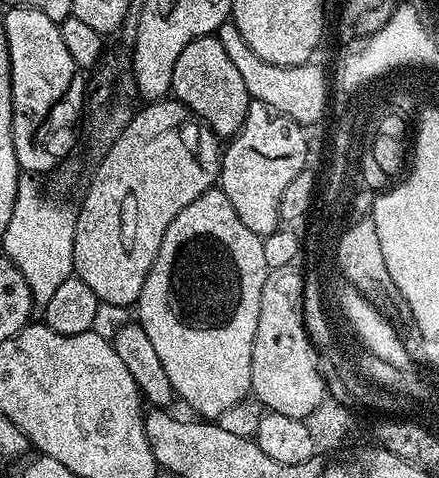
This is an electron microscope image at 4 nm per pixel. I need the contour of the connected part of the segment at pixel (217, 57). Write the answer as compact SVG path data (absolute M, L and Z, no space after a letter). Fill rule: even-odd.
M216 36L197 38L180 52L176 60L176 68L172 68L173 97L187 106L219 139L229 140L237 134L244 124L244 116L248 116L248 108L252 101L248 88L244 88L244 80L240 72L224 52L224 44Z

